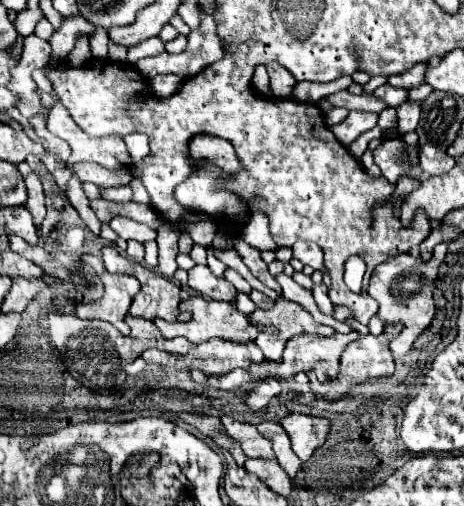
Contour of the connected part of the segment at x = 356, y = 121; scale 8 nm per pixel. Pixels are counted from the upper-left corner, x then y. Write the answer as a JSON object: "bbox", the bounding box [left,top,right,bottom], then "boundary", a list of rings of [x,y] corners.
{"bbox":[330,111,378,145],"boundary":[[[352,111],[340,125],[332,125],[330,131],[336,135],[336,139],[342,145],[350,145],[356,141],[358,135],[362,135],[368,129],[374,129],[378,123],[378,113],[364,113],[364,111]]]}

